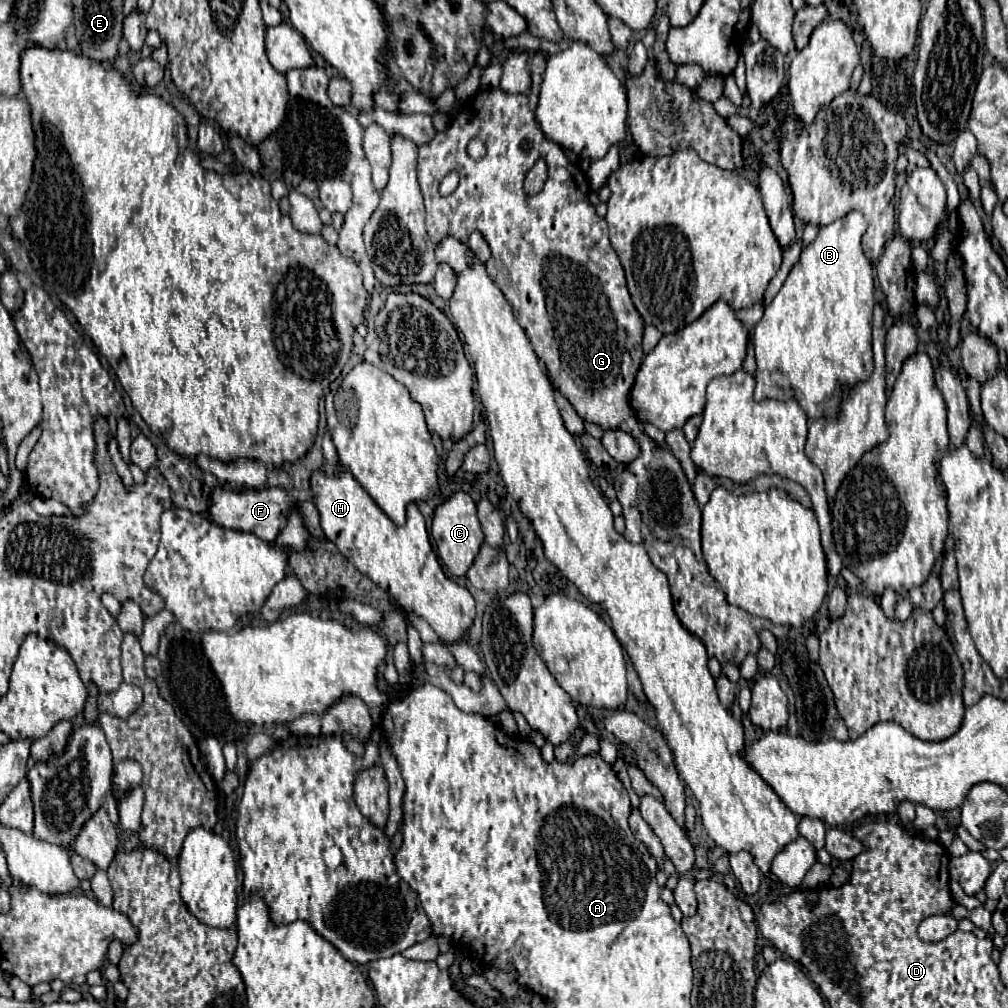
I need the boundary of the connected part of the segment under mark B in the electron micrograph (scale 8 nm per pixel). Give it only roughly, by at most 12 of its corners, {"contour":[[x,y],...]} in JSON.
{"contour":[[860,211],[820,227],[754,327],[754,399],[834,417],[872,375]]}

